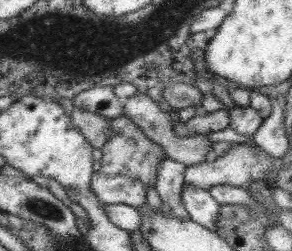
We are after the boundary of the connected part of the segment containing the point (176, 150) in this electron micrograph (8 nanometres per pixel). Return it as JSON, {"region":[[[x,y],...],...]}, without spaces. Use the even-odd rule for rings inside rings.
{"region":[[[137,92],[135,95],[128,97],[123,106],[124,115],[131,119],[135,125],[138,125],[139,129],[141,129],[151,141],[158,143],[166,153],[166,157],[171,160],[184,163],[186,167],[189,167],[190,165],[204,162],[207,152],[213,149],[213,143],[207,140],[206,135],[209,133],[199,133],[189,137],[178,136],[173,128],[173,121],[169,120],[169,114],[162,111],[158,103],[144,93]]]}

